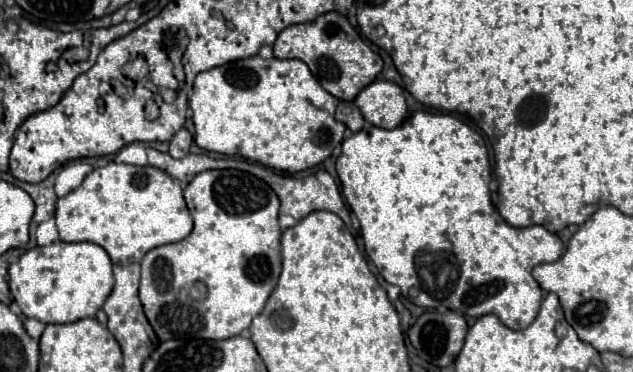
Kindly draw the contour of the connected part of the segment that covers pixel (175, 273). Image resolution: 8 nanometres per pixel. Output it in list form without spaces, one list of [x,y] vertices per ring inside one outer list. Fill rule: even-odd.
[[[225,169],[225,171],[203,171],[199,173],[189,185],[187,189],[183,191],[185,193],[185,203],[193,215],[193,231],[179,243],[169,243],[169,245],[159,245],[155,249],[151,249],[143,259],[141,259],[141,285],[139,285],[139,299],[143,303],[143,309],[145,309],[145,315],[147,315],[147,321],[151,323],[153,331],[157,333],[157,337],[161,341],[167,341],[167,339],[191,339],[191,337],[197,337],[197,339],[211,339],[211,341],[219,341],[219,339],[229,339],[229,337],[235,337],[239,335],[243,329],[247,329],[253,321],[255,315],[259,315],[271,295],[271,291],[275,289],[277,285],[277,279],[281,275],[281,227],[277,223],[277,215],[279,215],[279,199],[275,195],[275,191],[261,179],[257,179],[255,175],[251,173],[243,173],[243,171],[237,171],[237,169]],[[195,283],[203,283],[205,285],[205,297],[203,299],[195,299],[191,295],[191,287]]]

